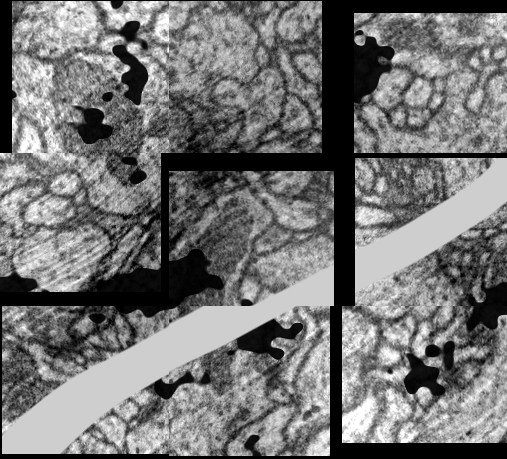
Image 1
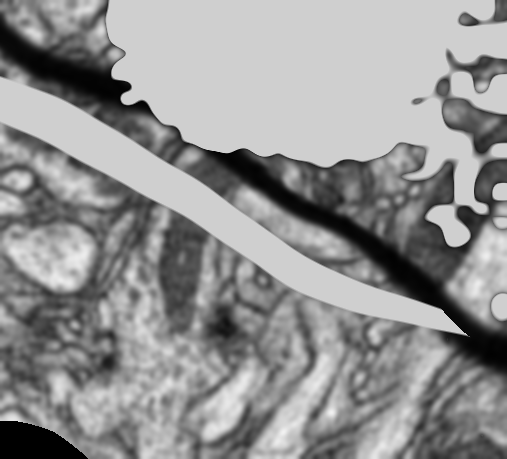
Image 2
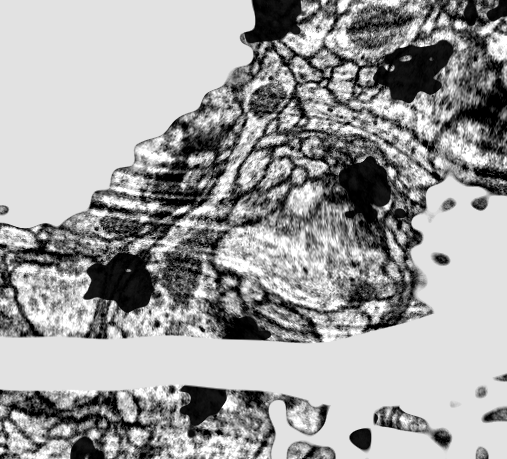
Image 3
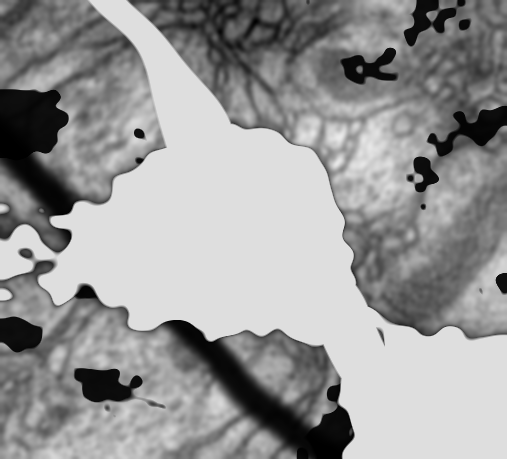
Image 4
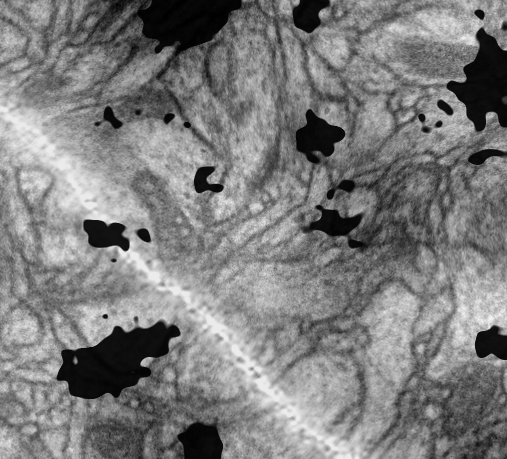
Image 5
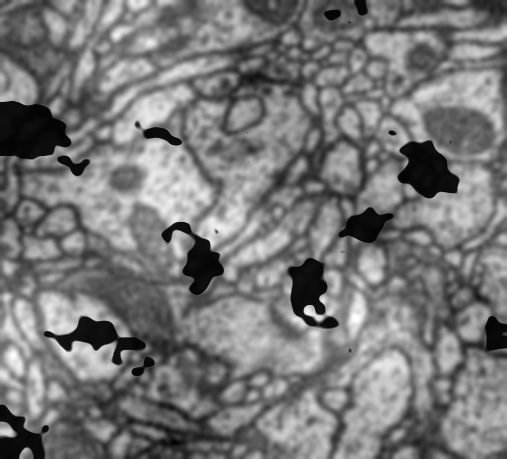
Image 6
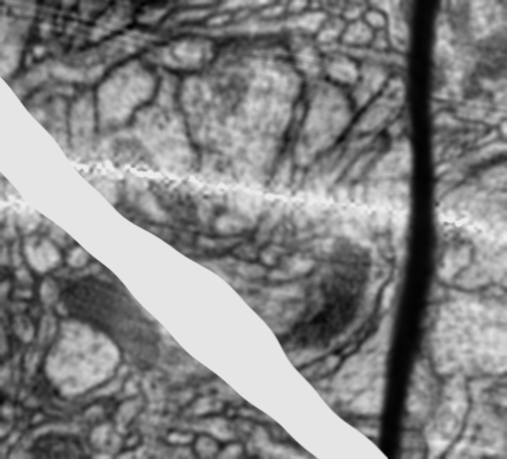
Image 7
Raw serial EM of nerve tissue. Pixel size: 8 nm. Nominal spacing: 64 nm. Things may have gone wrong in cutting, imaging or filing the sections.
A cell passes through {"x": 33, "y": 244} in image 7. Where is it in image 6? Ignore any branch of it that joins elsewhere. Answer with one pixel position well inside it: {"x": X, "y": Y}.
{"x": 40, "y": 250}

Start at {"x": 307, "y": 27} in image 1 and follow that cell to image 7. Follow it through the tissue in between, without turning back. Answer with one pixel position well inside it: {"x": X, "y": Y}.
{"x": 368, "y": 87}

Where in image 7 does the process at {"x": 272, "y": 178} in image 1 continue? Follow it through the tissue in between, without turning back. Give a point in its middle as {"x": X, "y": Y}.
{"x": 294, "y": 267}

